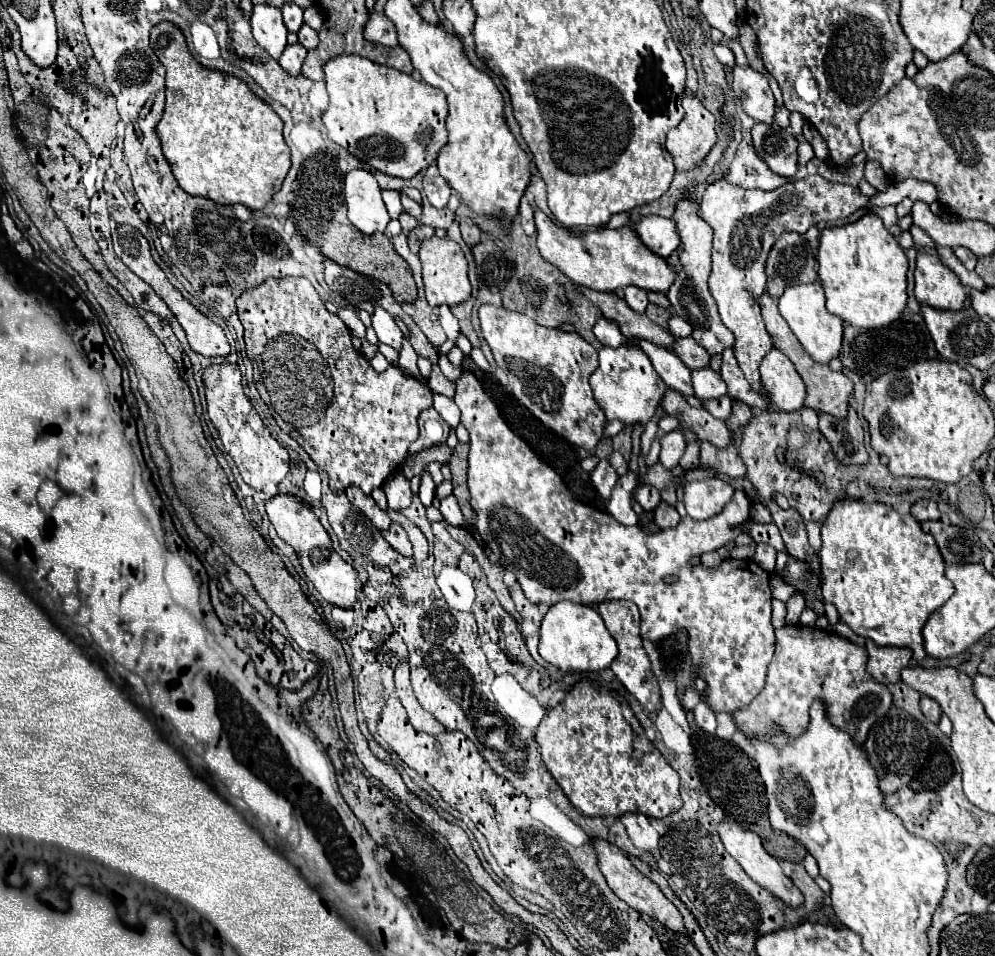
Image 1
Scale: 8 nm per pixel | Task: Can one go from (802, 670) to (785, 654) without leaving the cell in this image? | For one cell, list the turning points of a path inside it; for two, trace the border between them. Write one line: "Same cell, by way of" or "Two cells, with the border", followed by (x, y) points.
Same cell, by way of (804, 658)

